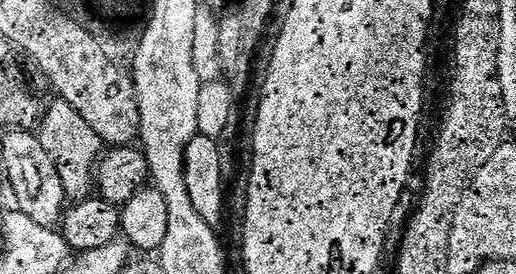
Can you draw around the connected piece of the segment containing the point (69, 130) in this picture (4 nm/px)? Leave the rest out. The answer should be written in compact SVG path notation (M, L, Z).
M55 98L46 105L43 118L37 125L37 135L41 142L41 150L49 154L53 166L57 166L57 174L61 178L61 190L65 190L67 200L71 202L83 201L93 196L95 188L95 169L100 156L105 151L102 138L69 106L69 102Z

